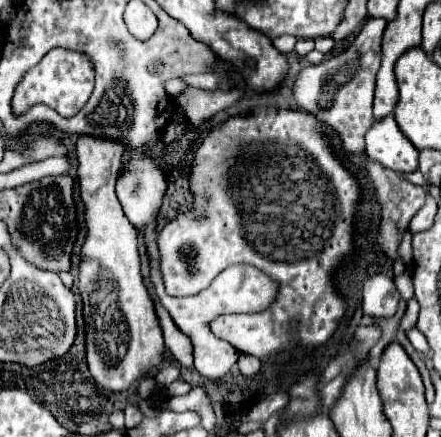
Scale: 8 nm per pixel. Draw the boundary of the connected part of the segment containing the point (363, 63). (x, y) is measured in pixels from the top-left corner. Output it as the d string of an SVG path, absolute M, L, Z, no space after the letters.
M368 19L360 35L344 53L326 59L320 65L302 69L294 83L294 99L300 109L314 115L320 123L334 127L342 137L342 149L346 155L364 151L364 135L374 123L372 101L376 73L382 61L382 27L386 27L384 19Z

